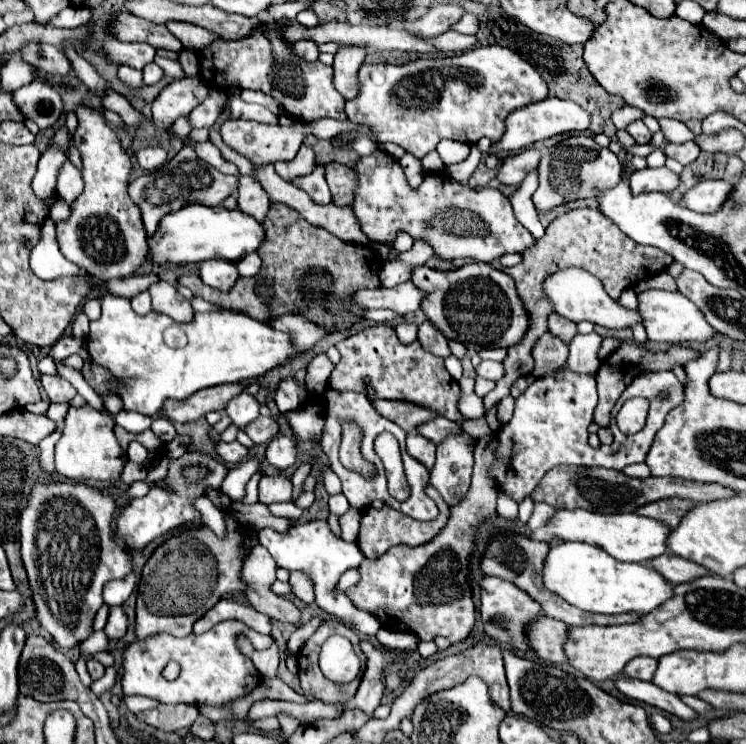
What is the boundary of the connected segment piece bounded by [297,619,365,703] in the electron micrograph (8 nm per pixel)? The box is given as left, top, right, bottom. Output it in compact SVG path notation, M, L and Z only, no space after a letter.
M327 619L327 621L323 621L323 623L319 625L319 629L315 631L315 635L303 645L303 649L301 649L299 655L297 655L297 663L299 663L299 679L301 679L301 687L303 687L303 691L305 691L307 695L311 695L311 697L323 701L323 703L345 703L345 701L349 701L349 699L355 695L355 691L357 691L357 687L359 687L359 681L361 681L361 675L359 675L359 677L353 679L351 683L347 683L347 685L345 685L345 683L339 685L339 683L329 681L329 679L321 673L321 669L319 669L319 665L317 665L319 649L321 649L321 645L325 643L325 639L331 637L331 635L335 635L335 633L339 633L339 635L351 639L355 653L357 653L359 659L361 659L361 671L365 669L365 655L363 655L363 651L359 649L359 637L357 637L357 633L355 633L351 627L347 627L347 625L343 625L341 621L337 621L337 619Z

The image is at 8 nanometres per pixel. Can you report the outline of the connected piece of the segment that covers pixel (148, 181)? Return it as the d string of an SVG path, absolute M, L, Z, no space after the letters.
M185 145L169 163L165 163L163 167L159 167L157 171L153 171L149 175L143 175L143 177L137 177L135 181L131 181L129 195L143 213L143 223L145 223L147 235L153 235L157 229L157 223L163 215L167 215L171 211L179 211L181 207L189 205L189 203L201 203L207 207L215 207L229 195L237 193L237 189L239 189L239 177L219 173L213 165L199 159L195 155L195 151Z

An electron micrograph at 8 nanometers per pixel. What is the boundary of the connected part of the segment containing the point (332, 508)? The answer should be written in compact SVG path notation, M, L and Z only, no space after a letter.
M340 493L330 496L328 500L328 508L330 513L341 517L349 510L350 505L346 497L342 493Z

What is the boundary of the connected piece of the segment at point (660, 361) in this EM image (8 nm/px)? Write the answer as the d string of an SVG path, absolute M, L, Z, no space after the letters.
M622 343L605 361L601 362L599 371L595 375L597 389L599 389L599 403L595 407L593 421L601 429L605 429L609 425L609 411L613 409L613 405L619 399L619 395L623 393L623 389L627 389L627 385L637 375L647 373L647 371L671 371L673 365L685 365L687 361L691 361L695 357L701 357L701 353L699 351L693 351L693 349L687 349L687 347L679 347L679 345L671 345L667 351L647 351L647 349L643 349L641 345L636 343Z

